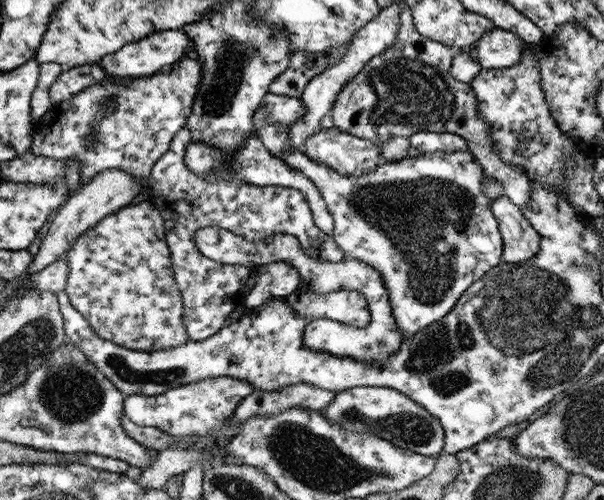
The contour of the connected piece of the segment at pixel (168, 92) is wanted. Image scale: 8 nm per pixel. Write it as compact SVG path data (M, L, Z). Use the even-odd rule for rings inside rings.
M186 55L177 61L173 71L169 73L155 73L148 77L127 77L127 79L119 79L117 84L113 84L113 81L95 84L75 94L75 97L70 100L54 104L52 111L47 111L38 120L29 152L35 153L35 156L43 155L54 160L73 158L81 161L81 164L77 166L81 169L81 184L71 190L67 198L71 197L79 187L89 183L99 171L111 168L121 169L133 177L143 177L147 180L155 162L169 150L175 134L185 126L188 116L191 116L192 107L200 90L201 78L203 73L201 73L199 59L193 55ZM113 96L116 96L115 112L105 116L103 114L104 100Z

